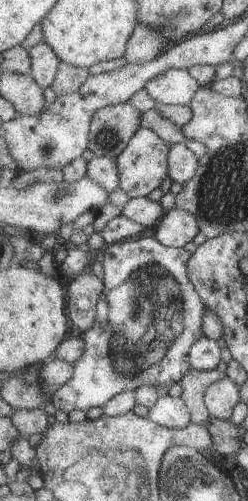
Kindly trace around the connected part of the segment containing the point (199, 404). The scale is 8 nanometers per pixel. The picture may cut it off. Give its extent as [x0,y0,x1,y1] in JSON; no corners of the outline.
[180,370,226,433]

